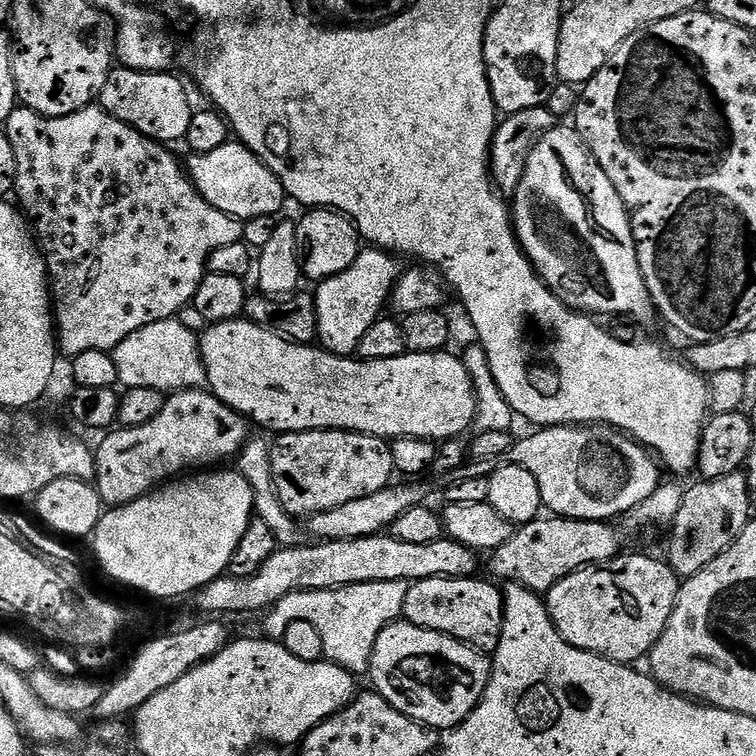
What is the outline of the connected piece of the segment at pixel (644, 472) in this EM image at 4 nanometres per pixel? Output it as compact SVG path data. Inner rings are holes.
M610 424L544 426L536 430L532 437L524 436L521 440L519 437L508 453L511 455L511 464L522 466L530 470L530 474L534 474L538 490L544 499L543 507L549 513L565 516L567 520L615 521L615 516L635 511L662 483L662 468L657 457L639 440L632 439L628 433L621 432L619 428L613 428Z

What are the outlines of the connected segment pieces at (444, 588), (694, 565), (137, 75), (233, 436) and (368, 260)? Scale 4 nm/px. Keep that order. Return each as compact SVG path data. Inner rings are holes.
M439 576L409 583L403 619L419 628L429 628L461 640L464 644L471 644L485 654L495 653L504 629L504 592L496 589L497 585L491 579L480 579Z
M743 471L713 480L701 479L699 483L693 483L689 487L681 509L670 525L672 537L668 540L666 562L681 578L698 574L698 570L710 566L710 562L714 562L718 554L725 552L739 538L748 521L754 516L754 490L748 485L747 475Z
M123 66L113 67L112 72L106 78L106 86L102 86L98 97L99 107L104 108L114 118L126 122L134 130L138 130L143 136L155 140L157 144L172 146L175 140L183 141L190 130L190 118L194 111L192 100L184 89L184 84L178 77L172 76L171 71L166 72L139 72L133 68Z
M185 388L183 390L176 390L165 399L162 410L158 413L158 418L150 418L150 422L146 422L142 426L134 426L133 428L117 427L115 430L109 431L108 436L101 442L100 448L95 449L96 453L96 479L94 487L100 493L101 505L107 506L109 509L122 507L126 503L132 503L140 496L145 496L153 491L157 486L163 485L165 482L171 481L173 478L179 477L181 474L187 473L187 468L196 468L199 464L212 464L208 466L216 466L219 460L228 460L239 457L241 448L248 443L250 439L250 424L245 417L241 416L239 412L235 412L230 406L226 406L220 401L217 396L212 395L211 391L201 390L199 388Z
M368 246L361 250L358 258L354 258L354 262L342 274L334 274L330 278L319 281L317 288L320 289L315 289L314 292L318 310L318 340L327 351L347 357L351 357L357 351L370 326L374 326L374 322L381 319L383 312L380 311L391 301L396 281L400 279L402 273L402 266L396 260L399 259L393 253L375 246Z

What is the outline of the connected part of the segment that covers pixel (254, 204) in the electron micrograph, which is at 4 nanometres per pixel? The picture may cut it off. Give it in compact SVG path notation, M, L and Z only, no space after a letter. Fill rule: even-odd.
M229 142L218 146L218 150L198 152L187 158L186 171L206 202L210 202L210 206L241 222L276 216L283 210L286 193L282 182L245 144Z

